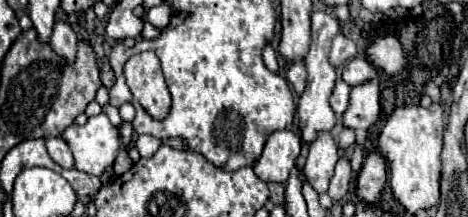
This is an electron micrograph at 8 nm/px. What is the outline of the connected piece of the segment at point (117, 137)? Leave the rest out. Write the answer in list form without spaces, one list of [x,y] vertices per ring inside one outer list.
[[[98,114],[98,116],[92,116],[88,118],[88,122],[84,126],[78,126],[78,124],[72,124],[70,128],[64,130],[62,138],[66,140],[66,144],[70,146],[72,150],[72,156],[74,156],[74,168],[86,172],[86,174],[92,174],[92,176],[100,176],[108,166],[112,166],[118,150],[122,144],[130,144],[132,140],[132,124],[130,122],[122,122],[120,130],[114,128],[108,120],[106,114]]]

